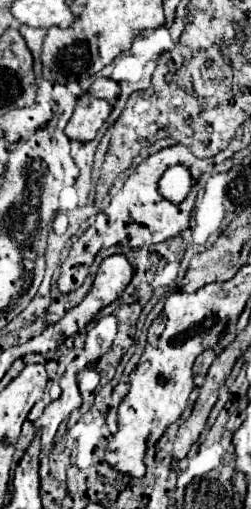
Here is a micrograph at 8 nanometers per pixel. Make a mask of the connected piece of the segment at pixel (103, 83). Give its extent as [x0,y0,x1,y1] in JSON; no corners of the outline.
[88,78,120,100]

